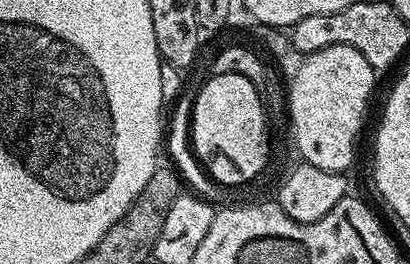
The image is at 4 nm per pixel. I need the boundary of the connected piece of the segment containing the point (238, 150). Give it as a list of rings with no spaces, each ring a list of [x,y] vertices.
[[[246,74],[209,77],[197,89],[191,118],[191,140],[197,160],[218,186],[253,181],[269,161],[269,133],[265,130],[265,109],[261,97]]]

